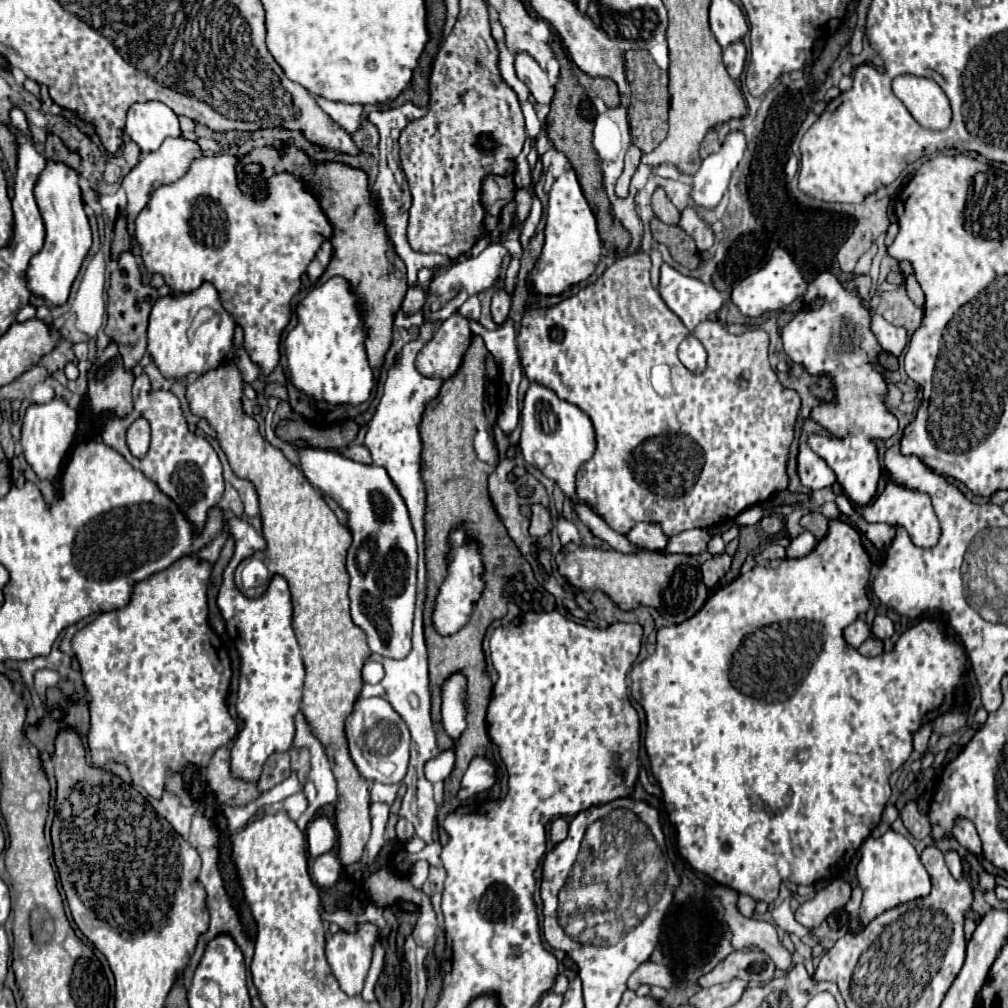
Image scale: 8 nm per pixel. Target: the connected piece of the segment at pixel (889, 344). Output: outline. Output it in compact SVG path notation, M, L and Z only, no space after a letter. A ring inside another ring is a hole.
M872 313L872 331L884 351L888 351L896 357L904 351L904 347L906 347L906 329L904 327L894 327L894 325L886 323L878 313Z

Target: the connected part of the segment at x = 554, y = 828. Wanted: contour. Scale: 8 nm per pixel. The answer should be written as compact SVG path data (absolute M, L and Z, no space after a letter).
M562 817L554 819L552 825L550 825L550 841L552 843L560 843L566 835L568 835L568 823L566 823L566 819L562 819Z

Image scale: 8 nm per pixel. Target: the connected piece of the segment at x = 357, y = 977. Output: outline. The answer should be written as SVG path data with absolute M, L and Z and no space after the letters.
M358 923L356 931L339 930L340 927L336 924L331 924L329 927L332 937L326 941L326 959L334 977L340 983L340 989L348 995L358 995L364 987L368 969L370 969L370 955L374 951L374 943L378 941L378 929L370 923Z

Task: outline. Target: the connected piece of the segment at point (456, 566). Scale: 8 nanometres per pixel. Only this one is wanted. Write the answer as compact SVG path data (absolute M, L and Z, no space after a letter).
M464 529L452 531L450 543L452 543L450 571L448 571L446 581L440 587L440 593L436 597L436 607L434 607L434 625L436 625L438 633L442 633L442 635L452 635L462 625L466 625L472 605L480 597L480 591L484 587L484 583L482 583L482 557L478 553L478 543L466 541Z

